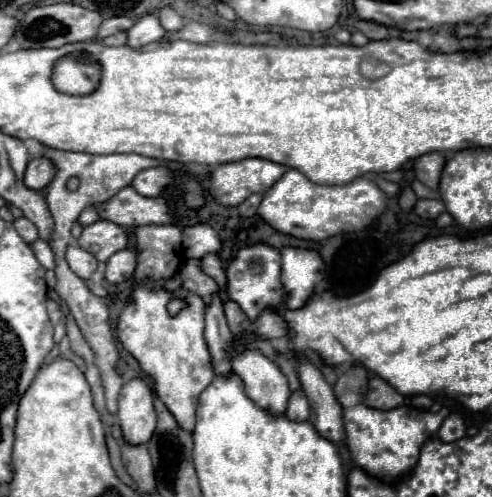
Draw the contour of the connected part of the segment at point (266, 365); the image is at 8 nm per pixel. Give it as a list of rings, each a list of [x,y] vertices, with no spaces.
[[[245,351],[231,359],[233,373],[245,383],[247,397],[259,403],[271,415],[283,415],[287,409],[287,399],[291,397],[289,385],[281,369],[271,363],[259,351]]]

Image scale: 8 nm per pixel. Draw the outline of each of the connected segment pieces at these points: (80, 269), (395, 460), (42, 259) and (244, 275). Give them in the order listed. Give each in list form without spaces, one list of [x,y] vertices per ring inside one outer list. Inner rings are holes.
[[[69,245],[67,247],[67,263],[69,263],[71,271],[81,279],[87,279],[97,269],[95,257],[89,251],[81,249],[79,245]]]
[[[351,367],[345,371],[335,383],[335,395],[343,405],[343,421],[347,433],[347,447],[357,467],[363,467],[367,475],[383,475],[383,479],[399,479],[415,467],[415,459],[419,459],[419,451],[427,439],[437,433],[439,417],[423,411],[417,413],[409,405],[401,405],[391,411],[369,409],[363,405],[363,389],[367,383],[367,371],[363,367]],[[355,389],[355,393],[347,391]]]
[[[37,239],[31,243],[31,249],[35,251],[35,257],[39,259],[39,263],[45,267],[45,269],[53,269],[55,267],[55,257],[53,257],[53,251],[49,247],[47,241],[43,239]]]
[[[265,243],[241,247],[237,255],[231,259],[231,265],[227,265],[225,273],[227,273],[225,293],[231,301],[235,301],[241,307],[247,319],[255,319],[255,315],[259,315],[259,311],[267,307],[283,307],[285,291],[281,283],[281,257],[275,247]]]

